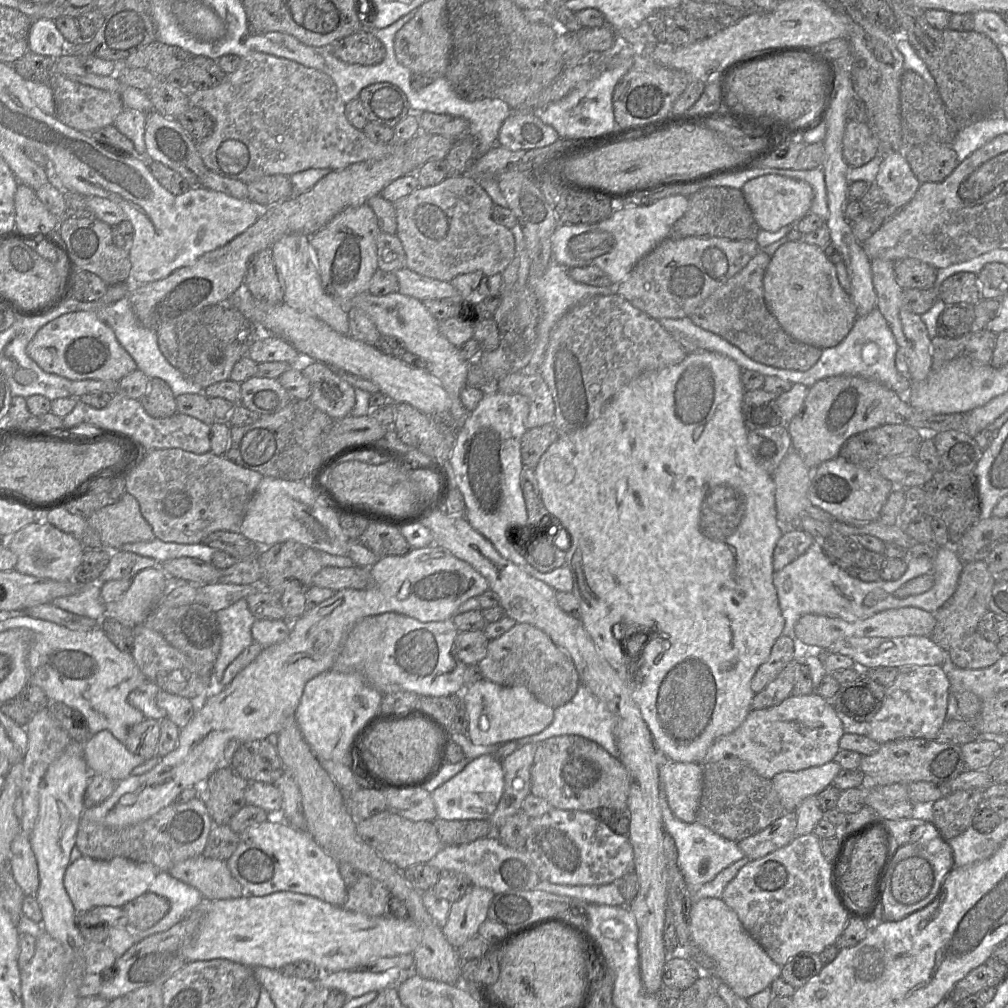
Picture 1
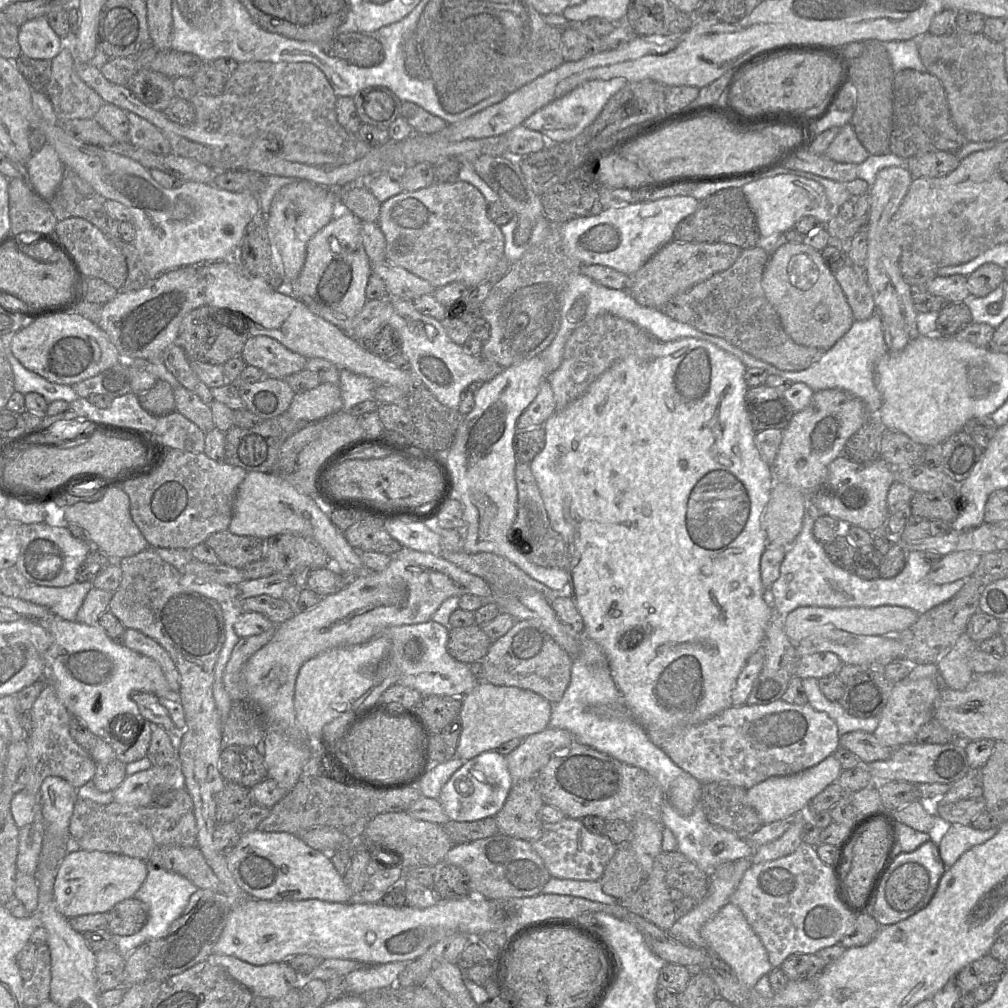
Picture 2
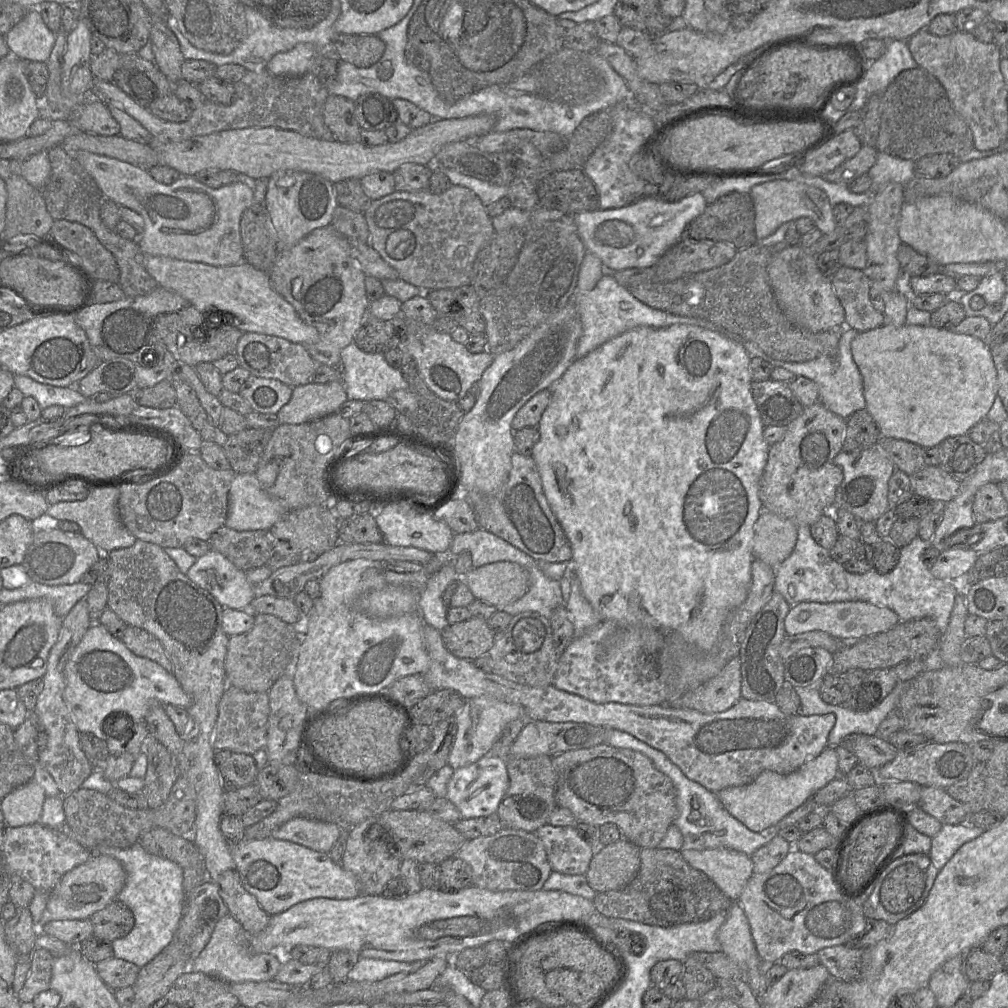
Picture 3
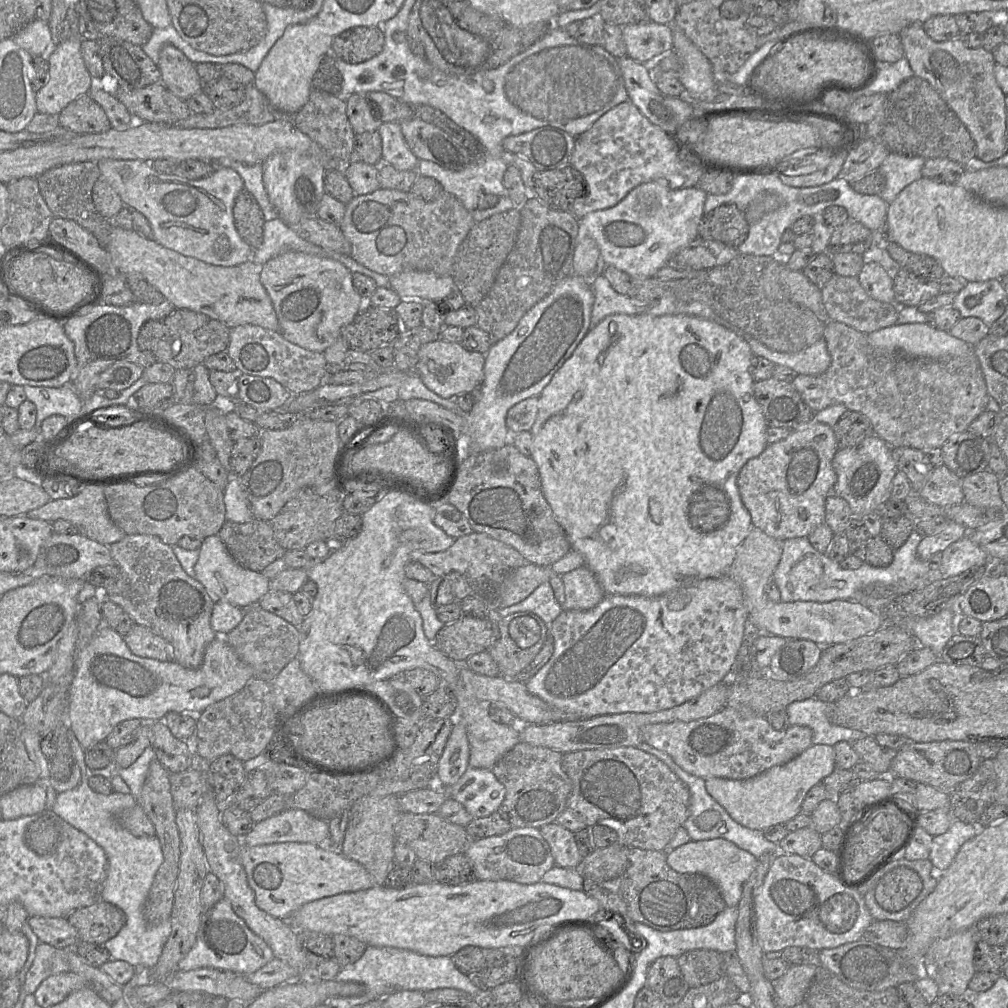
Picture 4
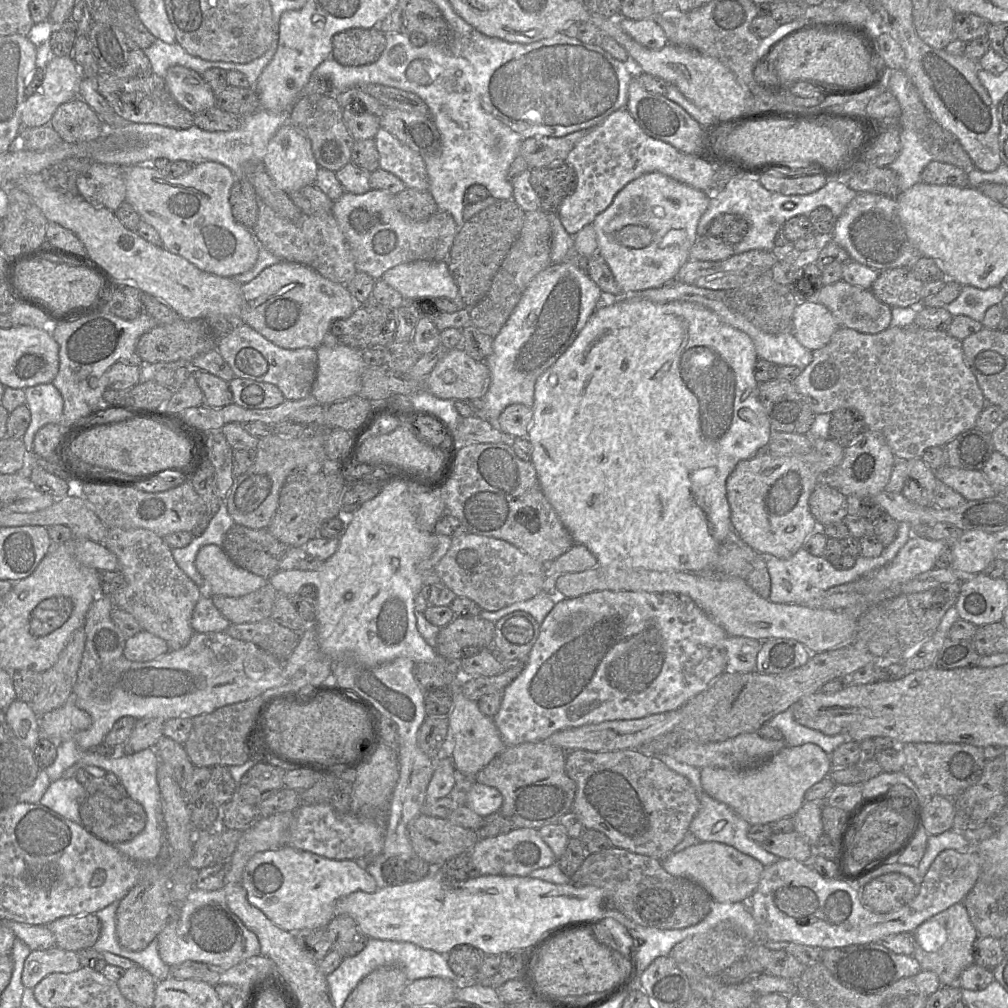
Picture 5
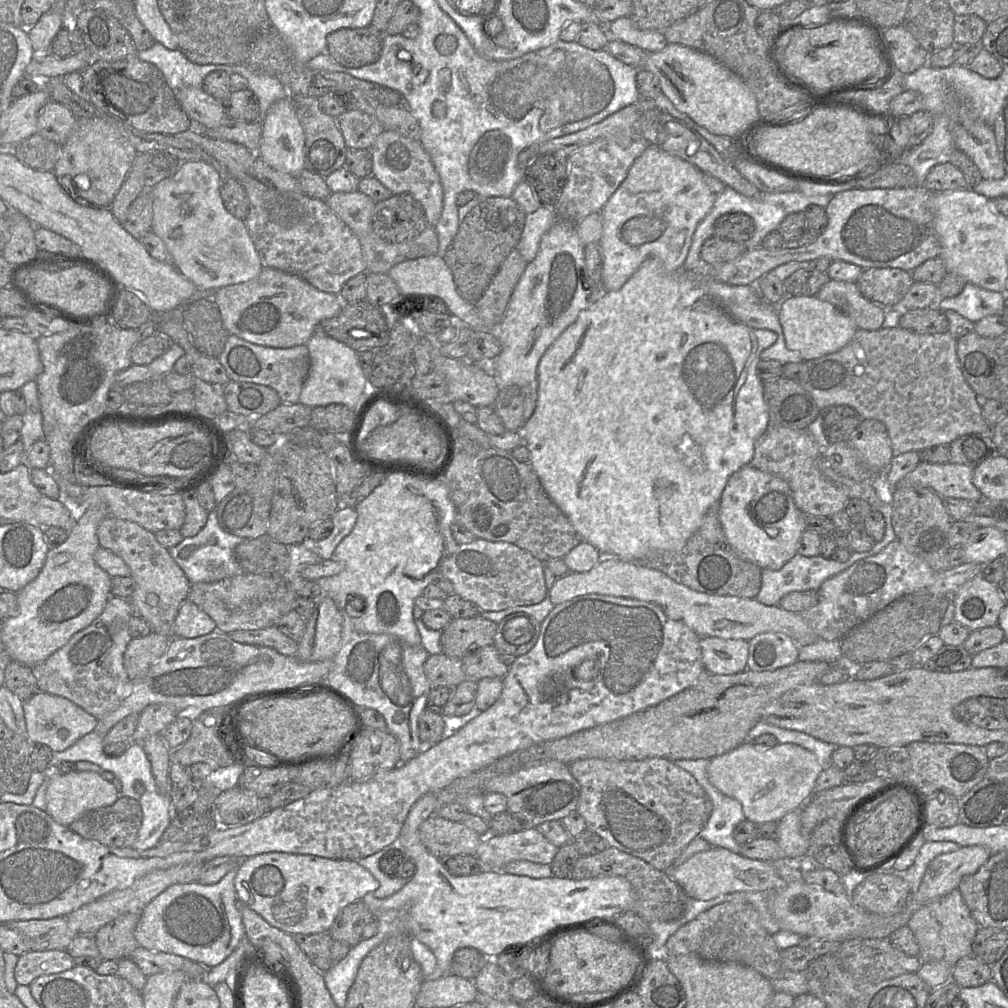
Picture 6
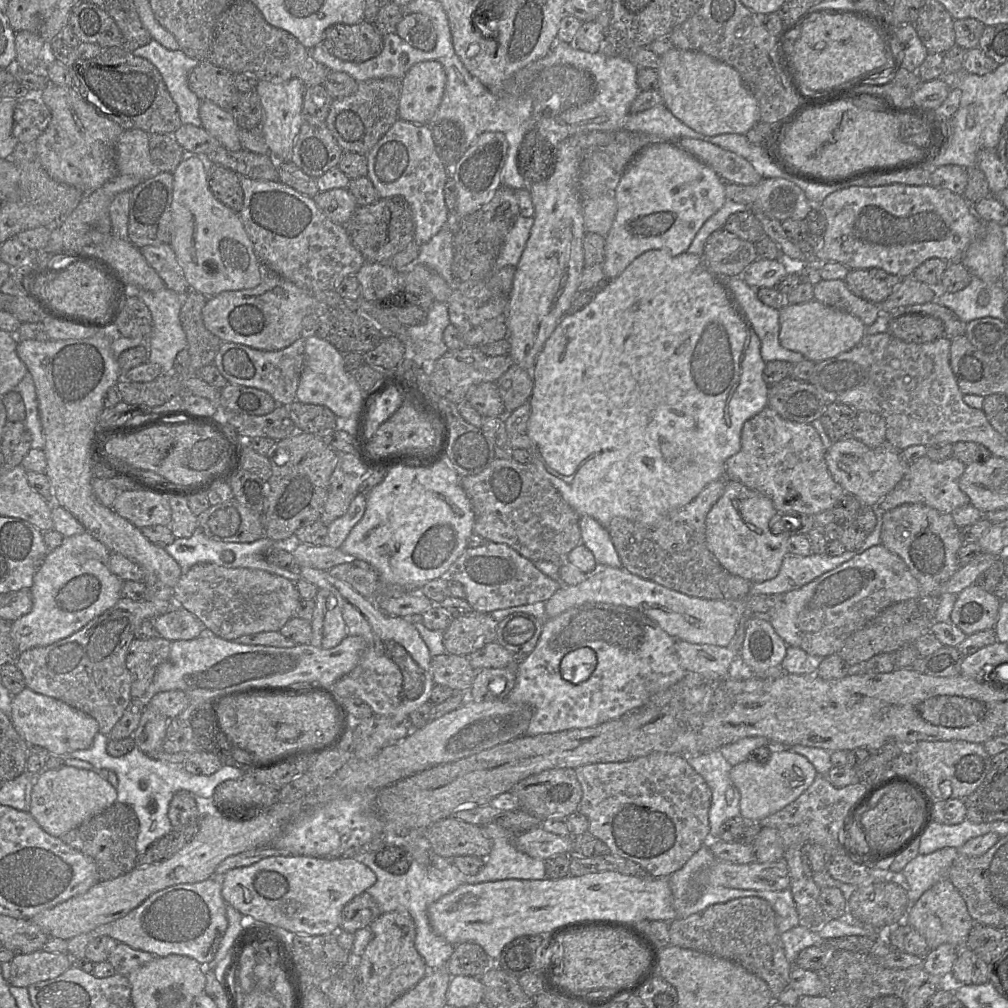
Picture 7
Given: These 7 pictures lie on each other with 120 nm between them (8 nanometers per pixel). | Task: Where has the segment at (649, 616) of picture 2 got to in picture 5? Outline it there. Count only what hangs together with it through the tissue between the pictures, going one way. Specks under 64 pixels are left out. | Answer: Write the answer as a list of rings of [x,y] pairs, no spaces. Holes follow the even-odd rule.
[[[632,298],[616,302],[609,306],[597,307],[590,316],[584,328],[571,346],[545,370],[536,380],[534,390],[533,418],[527,433],[532,444],[530,462],[534,465],[543,494],[557,512],[560,520],[572,536],[575,543],[585,545],[597,558],[598,565],[618,568],[644,568],[652,571],[678,571],[697,573],[702,571],[714,558],[720,544],[730,531],[733,530],[730,520],[730,507],[726,495],[726,480],[738,462],[750,459],[760,451],[765,451],[771,439],[772,429],[765,410],[758,398],[758,382],[754,376],[754,367],[758,359],[754,343],[749,335],[720,320],[708,308],[692,302],[654,303],[642,298]]]

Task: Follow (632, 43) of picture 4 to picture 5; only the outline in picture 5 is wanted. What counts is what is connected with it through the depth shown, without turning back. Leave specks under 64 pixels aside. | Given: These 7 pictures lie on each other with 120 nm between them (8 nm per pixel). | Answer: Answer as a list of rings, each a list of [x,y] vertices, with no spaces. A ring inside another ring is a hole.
[[[656,17],[642,20],[620,18],[618,21],[624,32],[646,48],[660,50],[668,44],[665,32],[657,23]]]

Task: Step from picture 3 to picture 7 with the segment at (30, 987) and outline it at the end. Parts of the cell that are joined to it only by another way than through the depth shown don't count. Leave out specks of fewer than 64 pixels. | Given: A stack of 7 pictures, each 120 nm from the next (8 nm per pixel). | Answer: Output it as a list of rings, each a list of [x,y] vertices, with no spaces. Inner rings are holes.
[[[39,950],[29,954],[15,954],[11,960],[10,986],[29,987],[54,979],[73,966],[68,954]]]

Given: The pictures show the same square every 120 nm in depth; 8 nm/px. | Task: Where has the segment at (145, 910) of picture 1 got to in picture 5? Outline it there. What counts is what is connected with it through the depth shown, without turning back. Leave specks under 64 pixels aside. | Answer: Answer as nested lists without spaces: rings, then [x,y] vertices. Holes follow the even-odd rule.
[[[95,914],[66,916],[46,926],[55,937],[55,947],[73,952],[92,948],[101,931]]]

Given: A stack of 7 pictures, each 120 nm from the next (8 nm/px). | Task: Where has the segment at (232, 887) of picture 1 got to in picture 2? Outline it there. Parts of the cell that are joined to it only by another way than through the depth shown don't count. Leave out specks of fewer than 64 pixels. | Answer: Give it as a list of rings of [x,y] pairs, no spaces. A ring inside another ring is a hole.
[[[157,846],[147,862],[187,878],[198,889],[220,892],[220,882],[197,846]]]

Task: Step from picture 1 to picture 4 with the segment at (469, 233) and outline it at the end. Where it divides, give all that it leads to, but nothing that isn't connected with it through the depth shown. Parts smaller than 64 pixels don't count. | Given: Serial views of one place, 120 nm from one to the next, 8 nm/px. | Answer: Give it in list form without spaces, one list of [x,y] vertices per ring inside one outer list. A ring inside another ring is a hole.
[[[379,188],[371,194],[355,196],[347,203],[339,228],[351,244],[350,257],[378,274],[391,277],[406,271],[429,271],[446,276],[452,275],[457,250],[475,222],[472,212],[448,192],[432,201],[424,201],[410,192]]]

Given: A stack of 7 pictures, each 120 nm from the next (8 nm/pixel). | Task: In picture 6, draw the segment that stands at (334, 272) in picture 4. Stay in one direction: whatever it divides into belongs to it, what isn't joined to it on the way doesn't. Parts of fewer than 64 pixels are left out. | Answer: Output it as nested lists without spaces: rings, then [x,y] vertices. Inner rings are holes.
[[[263,268],[261,273],[243,283],[225,286],[213,292],[222,322],[230,334],[253,344],[272,348],[291,348],[306,345],[314,335],[315,327],[322,320],[333,318],[341,312],[343,301],[339,295],[318,290],[301,277],[272,268]]]

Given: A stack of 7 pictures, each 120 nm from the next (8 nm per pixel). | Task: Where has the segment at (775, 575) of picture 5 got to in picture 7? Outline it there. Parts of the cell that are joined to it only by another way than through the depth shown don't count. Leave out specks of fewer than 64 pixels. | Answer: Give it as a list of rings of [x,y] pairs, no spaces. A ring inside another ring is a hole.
[[[878,505],[873,508],[877,517],[877,524],[874,530],[867,535],[860,548],[853,551],[846,550],[843,554],[836,557],[813,552],[807,556],[801,556],[788,552],[782,561],[778,575],[771,580],[752,583],[748,597],[758,594],[786,593],[799,589],[822,574],[849,561],[856,555],[865,552],[873,546],[880,545],[882,517],[885,512]]]

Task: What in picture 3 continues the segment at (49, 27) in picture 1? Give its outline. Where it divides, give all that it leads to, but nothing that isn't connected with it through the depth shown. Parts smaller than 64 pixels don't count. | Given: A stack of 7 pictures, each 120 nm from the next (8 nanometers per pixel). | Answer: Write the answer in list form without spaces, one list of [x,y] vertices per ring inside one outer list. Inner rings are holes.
[[[31,10],[5,34],[5,39],[10,55],[46,62],[55,43],[55,34],[46,26],[41,14]]]

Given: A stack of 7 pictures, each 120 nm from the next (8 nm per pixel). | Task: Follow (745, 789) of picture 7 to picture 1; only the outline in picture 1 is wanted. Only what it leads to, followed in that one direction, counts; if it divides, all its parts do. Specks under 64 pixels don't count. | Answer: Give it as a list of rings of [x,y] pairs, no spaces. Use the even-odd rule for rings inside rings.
[[[832,760],[821,766],[783,771],[774,775],[771,781],[785,811],[792,812],[805,798],[831,786],[841,769],[841,766]]]

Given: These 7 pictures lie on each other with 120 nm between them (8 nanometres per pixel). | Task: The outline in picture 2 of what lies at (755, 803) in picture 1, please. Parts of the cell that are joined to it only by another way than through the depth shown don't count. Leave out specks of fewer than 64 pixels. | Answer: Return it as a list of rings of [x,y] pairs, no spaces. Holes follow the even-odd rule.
[[[725,782],[704,783],[700,804],[709,823],[748,838],[763,824],[746,797],[746,791]]]

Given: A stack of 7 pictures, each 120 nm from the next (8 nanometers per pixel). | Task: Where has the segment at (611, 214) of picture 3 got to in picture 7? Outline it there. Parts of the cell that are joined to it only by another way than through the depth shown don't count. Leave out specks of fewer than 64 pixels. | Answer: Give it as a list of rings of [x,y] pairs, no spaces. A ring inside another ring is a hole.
[[[656,141],[642,146],[622,173],[614,191],[617,212],[605,238],[603,271],[608,280],[620,276],[641,254],[649,250],[662,250],[670,255],[687,252],[704,223],[727,200],[725,182],[709,166],[677,145],[677,142]]]

